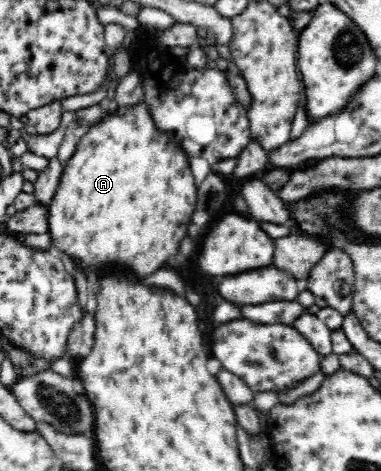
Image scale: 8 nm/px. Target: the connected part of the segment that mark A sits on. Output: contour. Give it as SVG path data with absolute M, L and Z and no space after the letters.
M141 103L136 107L126 107L120 109L113 115L108 114L101 122L94 124L87 129L82 136L80 143L77 145L73 156L63 166L64 171L58 184L58 189L48 205L48 234L50 234L51 243L54 248L68 256L74 263L74 267L84 273L85 277L88 272L95 273L99 277L110 270L122 270L122 272L130 272L138 279L148 277L152 271L160 269L172 255L178 253L180 241L186 235L186 227L190 221L190 215L194 215L194 207L196 207L196 185L194 184L194 175L188 164L189 157L186 152L172 140L166 136L166 132L162 132L156 128L148 107Z

